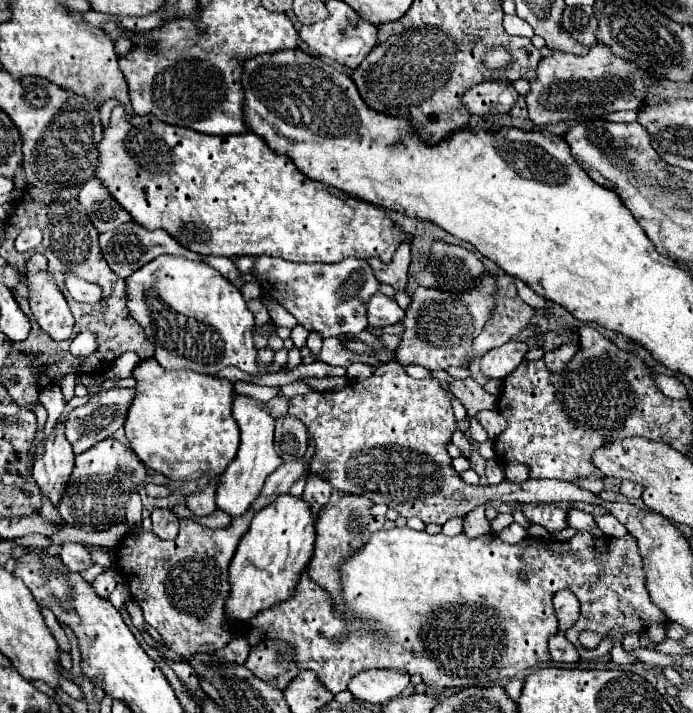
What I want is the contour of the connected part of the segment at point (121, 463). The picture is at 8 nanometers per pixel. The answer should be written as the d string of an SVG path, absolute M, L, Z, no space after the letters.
M109 437L75 457L75 469L59 505L59 513L63 521L73 527L109 529L111 525L125 521L125 499L129 493L139 489L145 479L147 469L139 457L123 443Z

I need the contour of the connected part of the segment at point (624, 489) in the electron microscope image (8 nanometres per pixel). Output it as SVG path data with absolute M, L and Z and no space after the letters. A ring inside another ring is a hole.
M623 481L619 487L619 493L629 497L629 499L639 499L643 493L643 487L639 483L633 483L633 481Z

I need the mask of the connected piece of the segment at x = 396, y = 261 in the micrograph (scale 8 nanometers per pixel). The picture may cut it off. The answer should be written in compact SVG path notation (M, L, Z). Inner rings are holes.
M409 243L399 245L395 257L391 263L383 263L379 258L373 257L368 260L369 265L379 279L379 283L391 285L395 291L405 291L409 281Z

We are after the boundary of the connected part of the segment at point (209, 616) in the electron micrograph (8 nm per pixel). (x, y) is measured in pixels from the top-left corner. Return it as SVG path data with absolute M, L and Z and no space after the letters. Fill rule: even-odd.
M303 459L283 463L271 473L245 517L235 517L229 527L207 529L193 519L181 519L181 529L175 541L163 541L155 533L141 531L139 537L127 535L117 545L117 563L129 583L131 597L141 605L145 623L155 627L165 643L179 655L195 655L223 649L233 637L225 617L225 599L229 595L227 569L241 537L249 531L249 521L257 509L269 505L277 493L287 493L289 487L309 471Z

